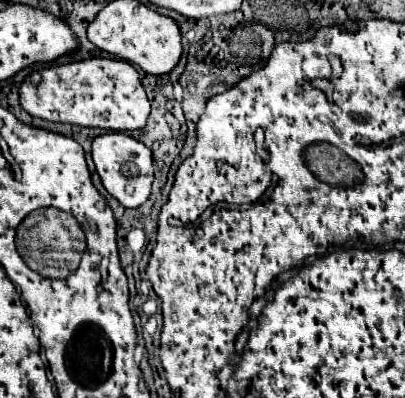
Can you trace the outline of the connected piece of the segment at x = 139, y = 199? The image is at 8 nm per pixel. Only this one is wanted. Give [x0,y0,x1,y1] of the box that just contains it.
[93,132,153,208]

